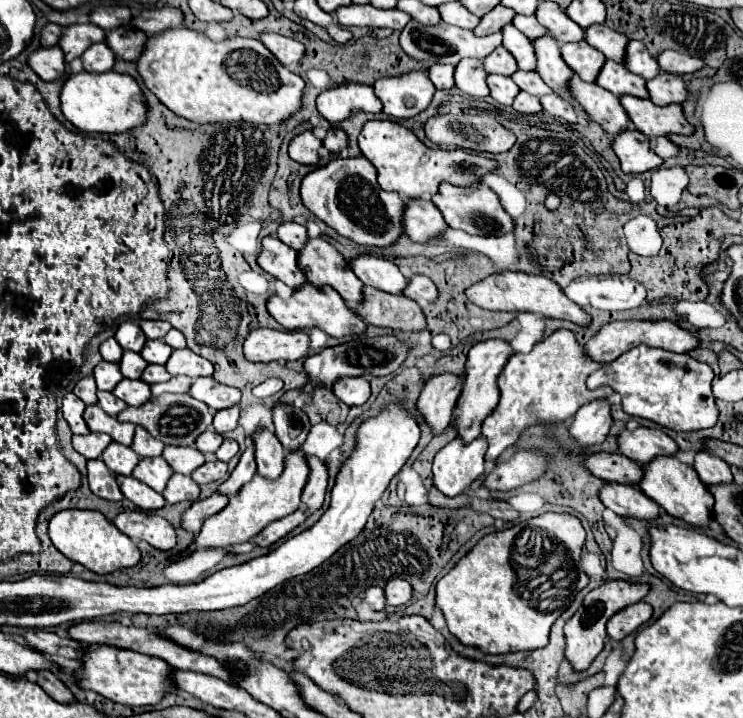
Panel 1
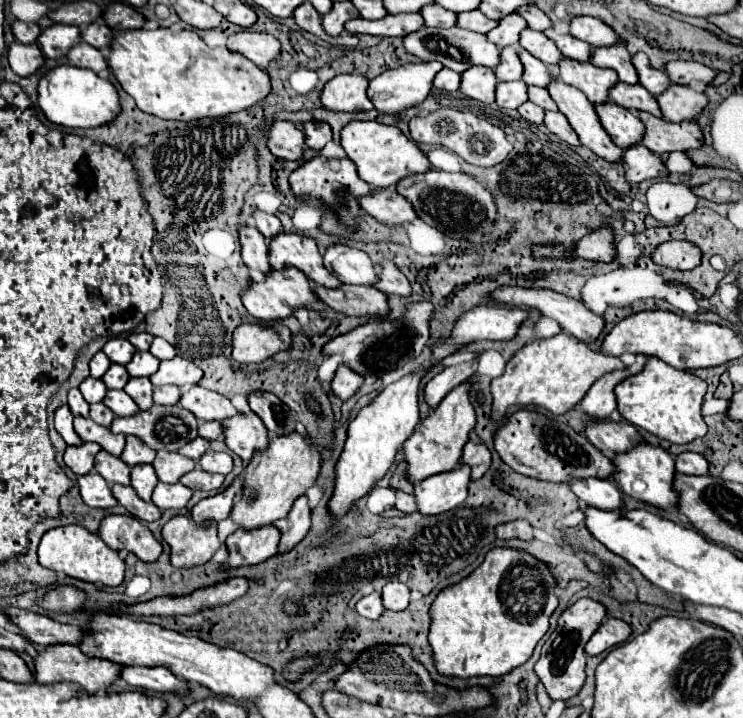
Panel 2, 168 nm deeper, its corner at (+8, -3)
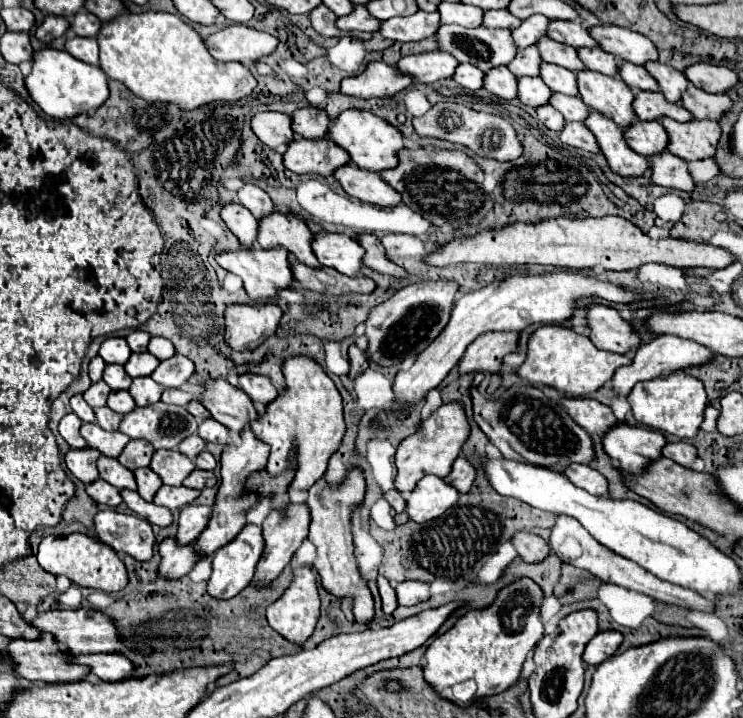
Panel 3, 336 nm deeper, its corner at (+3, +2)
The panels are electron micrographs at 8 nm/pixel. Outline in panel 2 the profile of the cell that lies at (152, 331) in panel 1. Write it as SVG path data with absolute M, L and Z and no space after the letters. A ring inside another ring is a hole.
M142 332L142 334L130 334L128 336L128 340L130 340L130 344L136 348L136 350L148 350L150 348L150 344L152 344L152 334L146 334L146 332Z

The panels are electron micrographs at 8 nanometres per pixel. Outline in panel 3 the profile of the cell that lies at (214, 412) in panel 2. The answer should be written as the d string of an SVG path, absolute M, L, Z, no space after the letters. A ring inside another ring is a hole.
M193 399L193 401L189 401L189 405L187 405L187 411L189 411L193 417L197 417L197 419L207 419L207 417L209 417L209 411L203 407L203 403L201 403L199 399Z

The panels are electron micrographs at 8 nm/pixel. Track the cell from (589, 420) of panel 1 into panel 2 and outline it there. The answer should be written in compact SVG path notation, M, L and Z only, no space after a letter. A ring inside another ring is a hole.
M636 354L636 362L624 370L614 370L608 372L604 378L600 378L600 382L596 382L596 386L592 386L586 394L586 398L580 402L582 410L586 412L588 418L592 420L600 420L600 418L610 418L612 410L618 406L616 404L616 394L614 388L624 382L624 378L630 378L634 374L638 374L644 366L646 366L646 356L644 354Z

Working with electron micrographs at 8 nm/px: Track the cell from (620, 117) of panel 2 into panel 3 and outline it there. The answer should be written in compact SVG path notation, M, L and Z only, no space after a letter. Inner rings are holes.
M633 121L627 129L623 129L625 143L639 155L651 157L657 151L665 151L667 133L659 121Z

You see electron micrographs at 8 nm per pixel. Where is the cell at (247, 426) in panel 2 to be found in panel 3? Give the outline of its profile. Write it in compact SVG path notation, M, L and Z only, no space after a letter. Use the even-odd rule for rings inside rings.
M207 381L205 393L199 397L201 403L207 407L211 417L223 423L233 435L241 435L251 421L259 419L259 413L241 389L229 385L227 381Z

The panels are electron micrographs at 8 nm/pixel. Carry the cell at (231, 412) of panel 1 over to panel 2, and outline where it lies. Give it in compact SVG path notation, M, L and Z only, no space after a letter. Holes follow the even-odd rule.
M200 422L200 426L198 426L198 436L206 438L206 440L224 440L220 422Z

